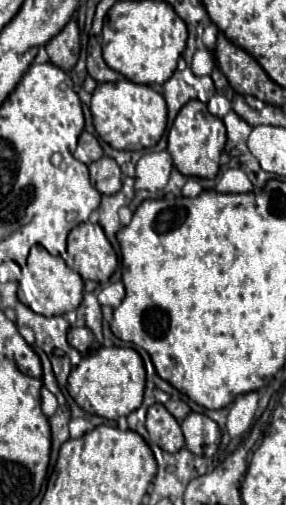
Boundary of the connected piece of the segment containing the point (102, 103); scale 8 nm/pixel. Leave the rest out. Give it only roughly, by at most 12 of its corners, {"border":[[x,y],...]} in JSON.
{"border":[[130,80],[98,84],[90,110],[116,150],[154,148],[164,96]]}

